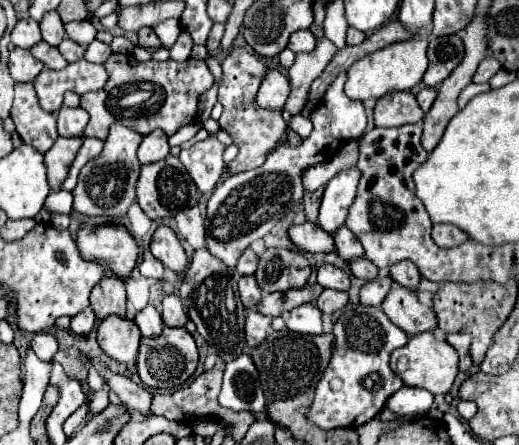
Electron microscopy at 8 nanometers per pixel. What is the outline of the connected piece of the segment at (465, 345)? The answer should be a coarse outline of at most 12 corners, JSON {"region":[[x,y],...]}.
{"region":[[449,333],[447,343],[459,351],[463,363],[459,369],[471,367],[471,337],[467,333]]}

